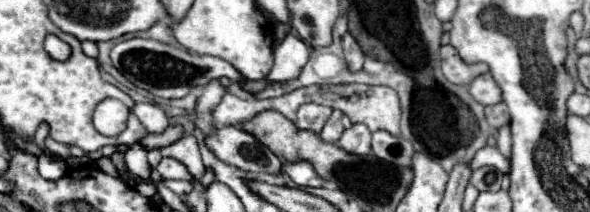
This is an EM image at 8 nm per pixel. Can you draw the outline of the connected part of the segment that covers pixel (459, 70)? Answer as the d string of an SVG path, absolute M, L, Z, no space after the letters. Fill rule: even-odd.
M450 43L442 45L440 55L442 55L442 73L444 73L444 77L448 81L456 83L456 85L466 85L474 77L488 71L488 65L482 65L482 63L466 65L466 61L462 61L462 57L458 57L456 49Z

